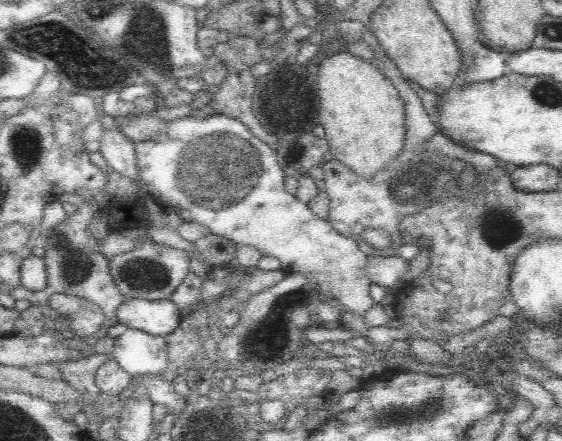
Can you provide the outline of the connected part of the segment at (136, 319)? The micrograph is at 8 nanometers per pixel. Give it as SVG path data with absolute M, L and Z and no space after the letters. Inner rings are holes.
M125 298L116 308L116 317L127 329L144 330L164 337L183 325L179 312L179 307L170 298L154 301Z

